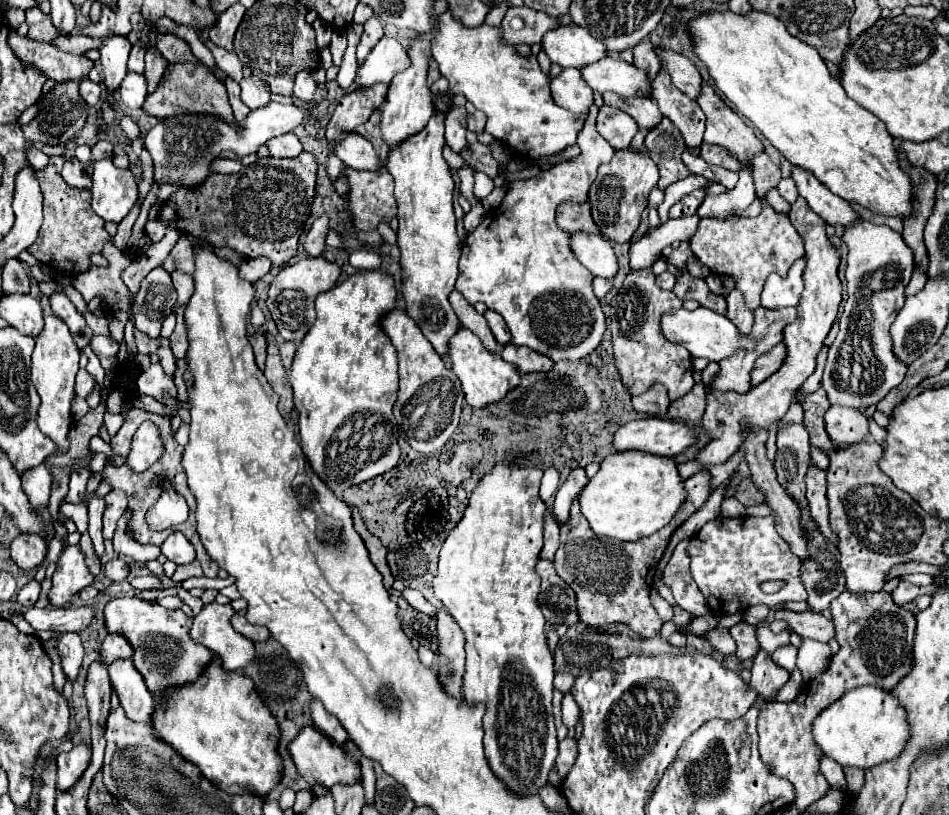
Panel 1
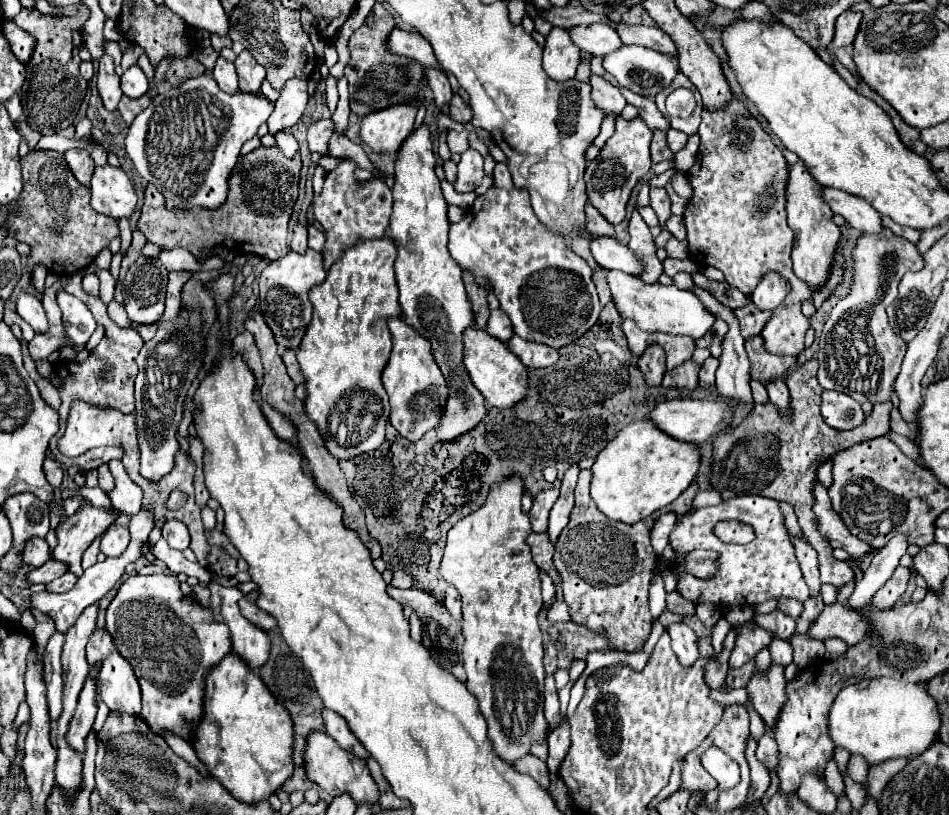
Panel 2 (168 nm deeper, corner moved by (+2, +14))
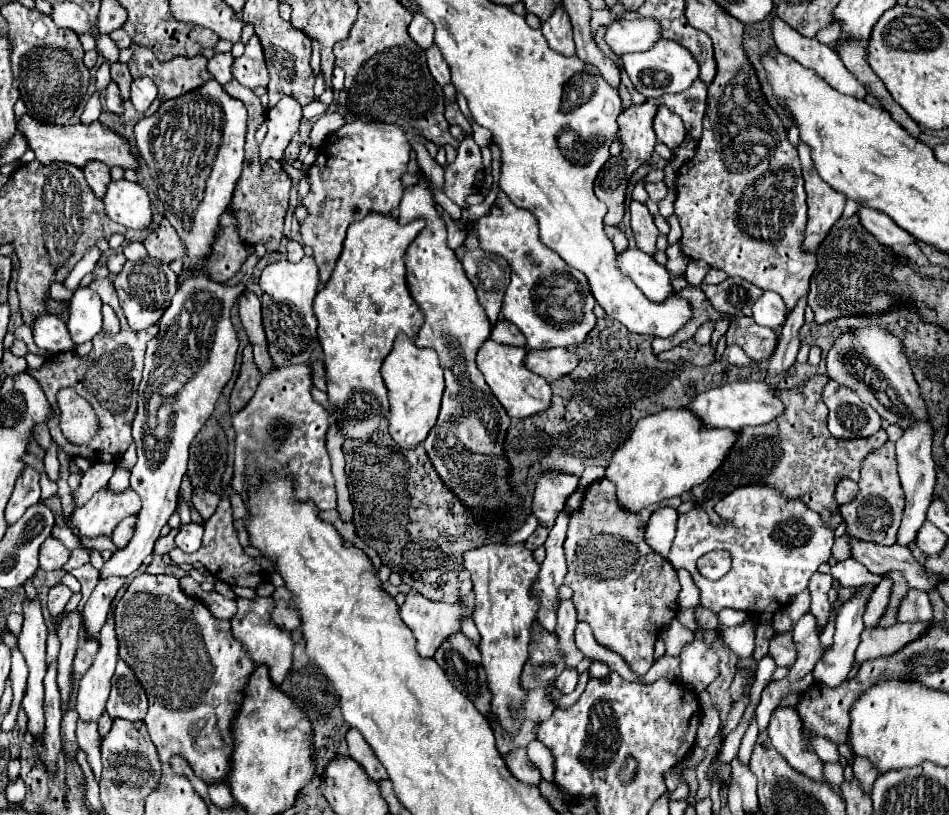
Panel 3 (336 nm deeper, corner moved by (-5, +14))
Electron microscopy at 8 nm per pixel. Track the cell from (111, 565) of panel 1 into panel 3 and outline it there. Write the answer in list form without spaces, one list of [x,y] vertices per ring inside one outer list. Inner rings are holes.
[[[127,516],[127,518],[113,530],[111,538],[113,538],[113,542],[115,542],[117,548],[125,548],[125,546],[129,544],[131,536],[135,534],[133,528],[135,528],[135,516]]]

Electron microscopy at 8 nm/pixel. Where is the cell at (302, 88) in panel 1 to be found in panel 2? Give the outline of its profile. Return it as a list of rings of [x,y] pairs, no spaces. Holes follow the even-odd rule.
[[[292,78],[284,84],[280,98],[276,100],[276,108],[268,118],[270,134],[290,130],[302,118],[304,108],[308,104],[308,84],[310,80],[298,80],[298,78]]]

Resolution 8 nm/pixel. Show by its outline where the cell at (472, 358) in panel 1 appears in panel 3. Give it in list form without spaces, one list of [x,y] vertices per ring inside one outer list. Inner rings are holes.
[[[487,340],[477,352],[477,368],[481,370],[487,386],[495,394],[495,398],[503,404],[511,418],[527,418],[551,408],[551,386],[545,378],[529,372],[523,364],[525,348],[503,346],[493,340]]]

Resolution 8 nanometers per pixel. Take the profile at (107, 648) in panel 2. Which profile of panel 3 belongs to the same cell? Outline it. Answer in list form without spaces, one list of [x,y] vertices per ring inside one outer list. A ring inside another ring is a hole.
[[[85,640],[85,642],[79,644],[77,654],[75,654],[75,662],[73,662],[73,670],[71,670],[71,676],[75,676],[75,682],[87,672],[87,668],[91,666],[97,650],[99,650],[97,640]]]

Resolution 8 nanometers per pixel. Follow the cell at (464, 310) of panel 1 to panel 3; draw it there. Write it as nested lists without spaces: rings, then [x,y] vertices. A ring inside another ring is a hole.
[[[473,226],[467,228],[465,246],[467,252],[461,258],[463,270],[473,282],[479,304],[485,308],[489,322],[495,324],[499,320],[503,294],[509,284],[511,266],[507,264],[507,260],[501,260],[501,256],[495,256],[493,252],[483,252],[483,248],[479,248]]]

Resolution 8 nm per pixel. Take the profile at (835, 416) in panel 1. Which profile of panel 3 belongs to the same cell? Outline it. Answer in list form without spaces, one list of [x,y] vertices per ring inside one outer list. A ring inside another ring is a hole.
[[[829,380],[823,388],[823,402],[829,408],[829,432],[837,440],[855,440],[873,436],[881,428],[881,416],[851,388]]]

